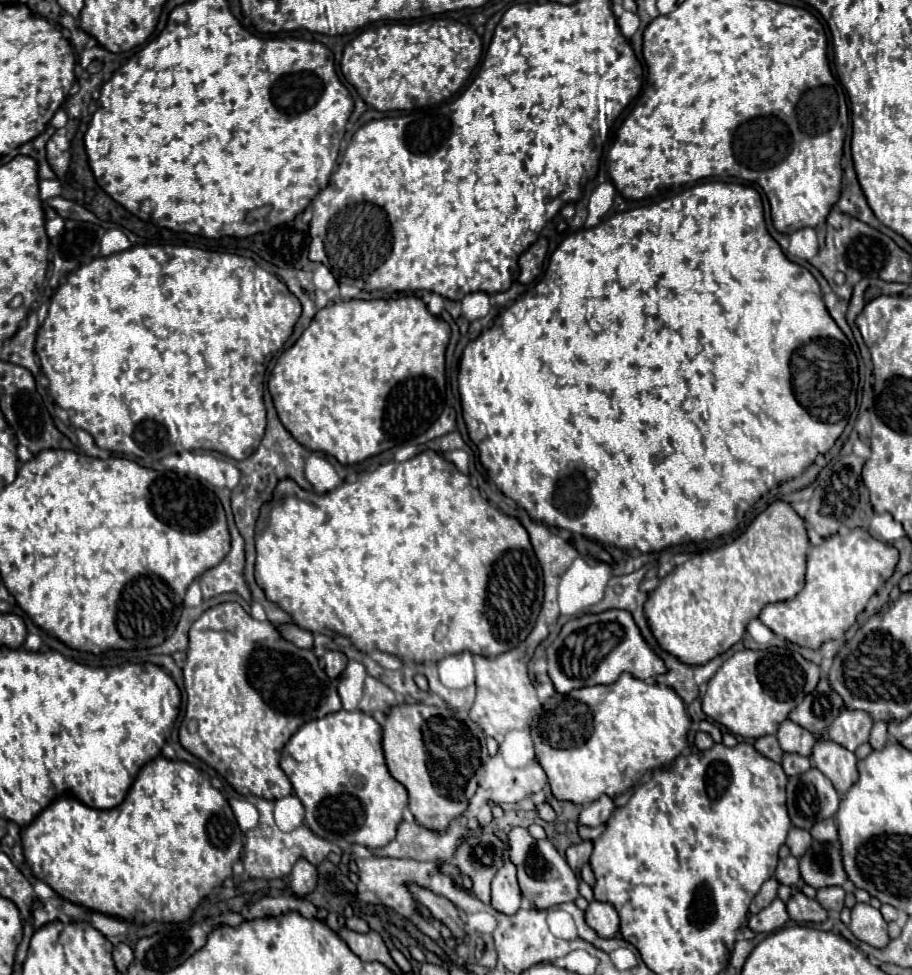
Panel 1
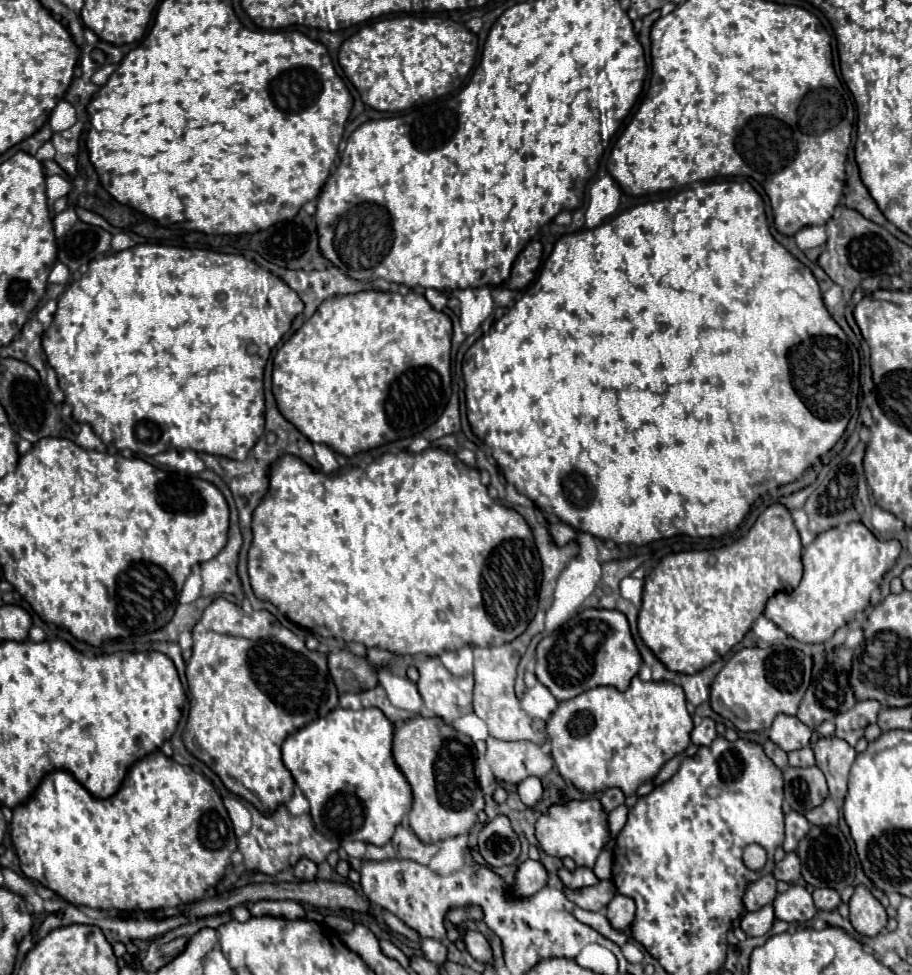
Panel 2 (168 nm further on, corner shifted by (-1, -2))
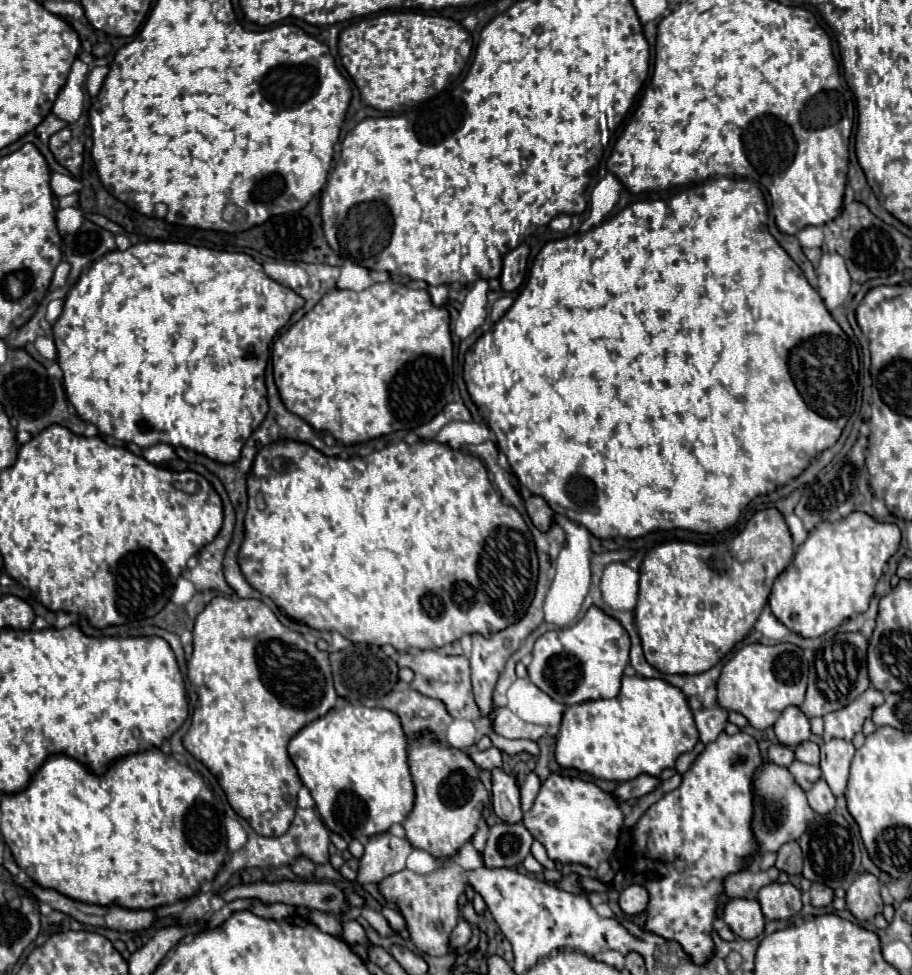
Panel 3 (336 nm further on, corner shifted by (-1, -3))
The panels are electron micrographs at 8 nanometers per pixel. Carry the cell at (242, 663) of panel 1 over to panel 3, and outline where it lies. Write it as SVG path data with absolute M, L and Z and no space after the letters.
M214 597L194 625L194 653L186 675L190 686L192 725L182 743L218 779L228 803L260 835L278 837L290 827L296 811L296 795L302 781L292 765L286 745L310 721L326 715L336 705L336 691L328 653L316 649L300 633L284 627L272 609L258 599Z

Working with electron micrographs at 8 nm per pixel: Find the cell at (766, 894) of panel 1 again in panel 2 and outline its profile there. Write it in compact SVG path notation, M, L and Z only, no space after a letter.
M766 874L746 886L746 892L742 896L742 904L748 912L754 912L754 910L770 904L774 894L776 894L776 880L772 874Z

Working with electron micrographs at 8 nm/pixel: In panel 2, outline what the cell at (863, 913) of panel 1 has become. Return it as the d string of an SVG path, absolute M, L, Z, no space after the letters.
M860 884L854 888L848 906L850 906L850 922L860 934L876 936L886 926L888 920L886 910L866 886Z

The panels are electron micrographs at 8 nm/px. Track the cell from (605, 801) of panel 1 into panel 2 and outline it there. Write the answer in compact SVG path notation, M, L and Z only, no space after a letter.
M608 788L608 790L604 790L604 794L602 794L602 804L604 804L604 810L606 812L612 812L614 808L618 808L620 804L624 804L624 800L626 800L626 796L624 796L624 792L620 790L620 788Z

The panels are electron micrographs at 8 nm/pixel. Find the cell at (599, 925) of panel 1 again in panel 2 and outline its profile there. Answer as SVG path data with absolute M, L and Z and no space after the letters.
M616 894L606 908L606 916L616 930L626 930L634 920L634 912L636 912L634 900L624 894Z

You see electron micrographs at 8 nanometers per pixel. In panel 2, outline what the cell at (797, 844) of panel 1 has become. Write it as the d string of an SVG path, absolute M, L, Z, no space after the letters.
M788 810L784 814L784 826L786 826L786 838L784 838L784 852L794 852L798 848L798 842L808 834L810 822L796 810Z

